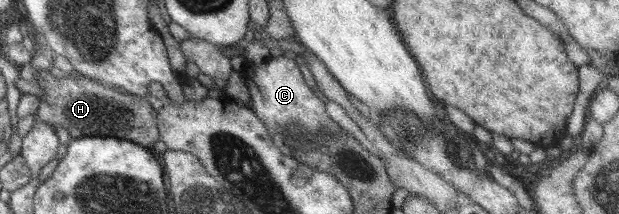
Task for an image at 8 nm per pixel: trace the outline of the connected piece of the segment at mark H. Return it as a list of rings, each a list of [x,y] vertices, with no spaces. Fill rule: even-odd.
[[[27,68],[26,70],[23,70],[26,74],[30,75],[30,79],[32,79],[32,74],[34,74],[33,80],[35,80],[35,83],[43,89],[43,96],[37,96],[37,99],[39,99],[39,108],[37,108],[35,114],[35,122],[43,122],[43,123],[49,123],[53,128],[66,128],[70,134],[71,137],[77,138],[82,136],[95,136],[95,137],[115,137],[123,140],[131,140],[131,142],[135,142],[135,144],[140,144],[141,146],[144,146],[145,148],[152,148],[153,144],[157,142],[157,140],[160,140],[159,136],[159,130],[157,126],[157,111],[151,107],[151,104],[144,98],[137,95],[132,94],[123,94],[122,92],[119,92],[117,89],[113,89],[112,87],[106,87],[105,85],[99,84],[97,81],[93,81],[91,79],[88,79],[87,77],[68,77],[68,78],[57,78],[55,77],[49,70],[29,70]]]

